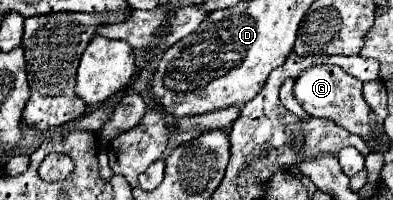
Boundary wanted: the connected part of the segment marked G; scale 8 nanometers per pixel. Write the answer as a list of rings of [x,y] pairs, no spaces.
[[[319,64],[313,66],[309,70],[305,70],[297,80],[295,80],[295,98],[299,100],[299,104],[303,106],[303,110],[309,116],[315,118],[329,118],[335,124],[347,128],[351,134],[361,136],[367,142],[375,142],[375,134],[371,130],[369,124],[369,114],[371,108],[369,104],[363,100],[363,82],[349,76],[345,70],[341,70],[339,66],[329,66],[329,64]]]

